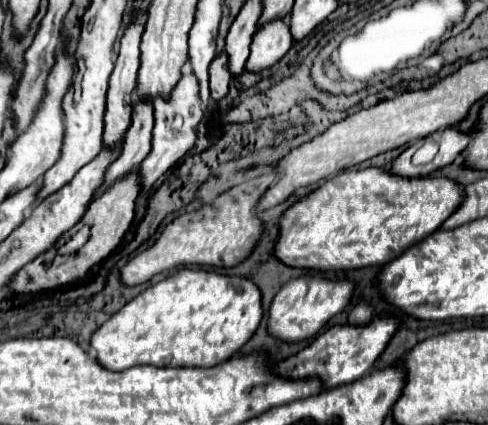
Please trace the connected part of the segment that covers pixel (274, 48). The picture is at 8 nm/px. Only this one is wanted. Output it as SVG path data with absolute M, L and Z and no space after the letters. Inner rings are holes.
M276 18L272 22L262 24L252 40L252 52L246 62L250 72L264 70L276 64L292 46L292 34L288 18Z

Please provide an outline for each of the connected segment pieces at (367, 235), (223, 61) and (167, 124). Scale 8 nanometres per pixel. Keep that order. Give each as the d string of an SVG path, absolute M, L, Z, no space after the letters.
M386 168L342 172L326 180L310 194L298 198L288 210L282 212L278 220L278 240L272 254L286 266L320 272L346 272L366 266L384 266L400 256L406 248L438 230L440 224L452 214L456 200L460 200L460 192L462 188L448 178L400 178L388 174Z
M216 54L216 58L210 64L210 94L212 100L220 100L228 94L228 82L230 82L230 72L228 72L228 54Z
M190 60L182 66L182 78L178 80L176 88L172 88L168 98L156 96L154 102L154 130L152 130L152 150L140 164L140 174L142 174L142 190L148 190L160 176L170 172L184 156L186 152L194 146L196 142L196 124L202 120L204 110L200 102L200 84L196 74L192 72Z

